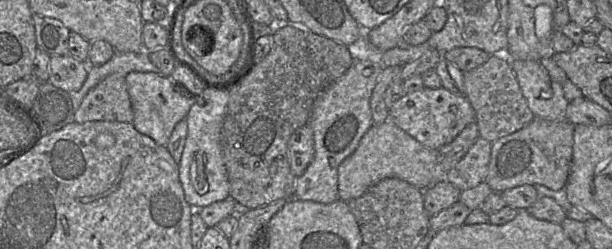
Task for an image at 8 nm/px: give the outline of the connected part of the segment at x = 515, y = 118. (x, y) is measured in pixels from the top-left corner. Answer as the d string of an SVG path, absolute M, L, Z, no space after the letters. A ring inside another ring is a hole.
M503 54L491 55L484 64L464 72L464 95L475 112L479 137L491 143L520 130L535 117L521 92L511 60Z

